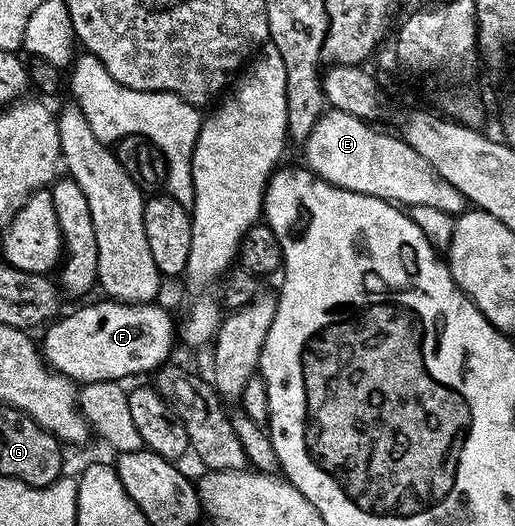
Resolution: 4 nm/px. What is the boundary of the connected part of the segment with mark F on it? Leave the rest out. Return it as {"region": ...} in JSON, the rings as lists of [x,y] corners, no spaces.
{"region":[[[103,301],[96,302],[93,306],[84,306],[81,310],[74,311],[73,314],[66,315],[65,313],[63,317],[53,321],[43,331],[45,334],[42,354],[52,370],[59,371],[76,384],[120,382],[130,377],[131,374],[144,374],[147,370],[155,372],[169,361],[168,353],[172,350],[172,334],[174,338],[174,318],[172,322],[171,316],[162,307],[156,306],[157,304]]]}

